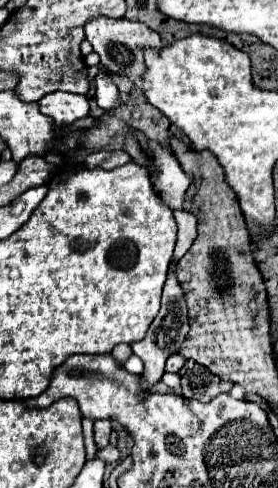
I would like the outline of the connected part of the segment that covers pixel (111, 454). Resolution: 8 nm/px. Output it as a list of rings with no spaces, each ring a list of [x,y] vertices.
[[[106,445],[106,447],[98,447],[96,449],[96,457],[102,459],[104,463],[116,463],[120,459],[120,451],[112,445]]]

